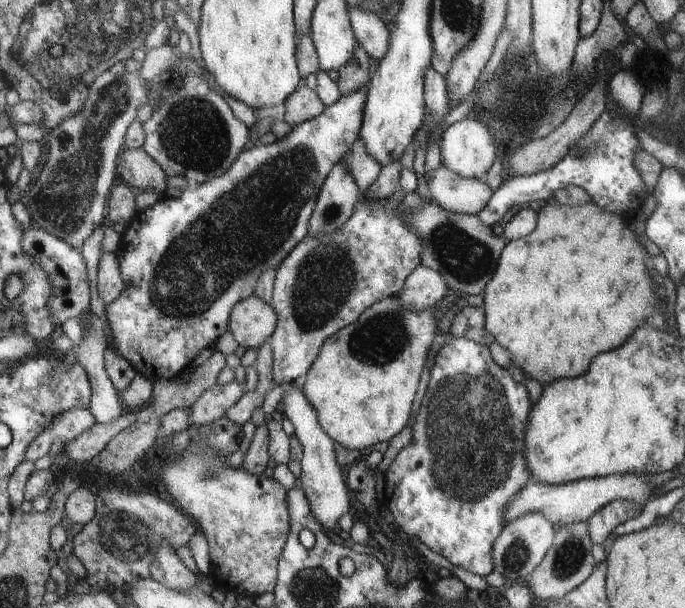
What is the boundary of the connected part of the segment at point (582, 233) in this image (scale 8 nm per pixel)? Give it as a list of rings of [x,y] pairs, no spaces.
[[[550,198],[546,206],[537,212],[537,216],[538,226],[528,236],[520,238],[518,244],[516,244],[516,239],[508,241],[502,249],[497,266],[494,267],[492,280],[488,282],[483,292],[485,297],[484,312],[486,313],[485,327],[495,340],[498,336],[498,344],[512,354],[514,366],[520,366],[528,376],[532,376],[538,382],[552,382],[554,378],[574,378],[574,376],[588,372],[590,360],[596,354],[614,350],[614,348],[622,346],[622,342],[627,342],[628,336],[638,328],[638,316],[640,316],[640,324],[642,324],[642,322],[646,322],[646,318],[650,318],[654,314],[654,308],[646,302],[648,298],[654,296],[652,294],[654,282],[652,282],[652,276],[648,274],[648,268],[646,268],[648,254],[646,254],[644,246],[638,244],[634,232],[622,222],[620,216],[610,214],[610,211],[597,205],[595,201],[588,201],[579,205],[563,205],[556,202],[554,198]]]

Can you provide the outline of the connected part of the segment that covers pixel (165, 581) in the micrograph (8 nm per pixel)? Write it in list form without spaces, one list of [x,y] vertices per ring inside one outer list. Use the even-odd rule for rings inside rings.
[[[166,540],[155,554],[151,576],[162,586],[177,591],[188,591],[197,581],[196,576],[180,561],[178,554]]]

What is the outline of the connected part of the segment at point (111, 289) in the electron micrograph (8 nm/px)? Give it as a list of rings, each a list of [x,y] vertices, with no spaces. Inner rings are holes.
[[[104,253],[99,260],[98,265],[98,290],[99,296],[105,304],[110,304],[116,300],[125,282],[121,277],[119,260],[115,253]]]

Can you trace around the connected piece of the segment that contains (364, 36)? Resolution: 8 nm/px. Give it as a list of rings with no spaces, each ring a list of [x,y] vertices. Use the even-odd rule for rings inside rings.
[[[349,7],[349,16],[357,42],[370,58],[384,59],[391,44],[390,28],[376,13]]]

